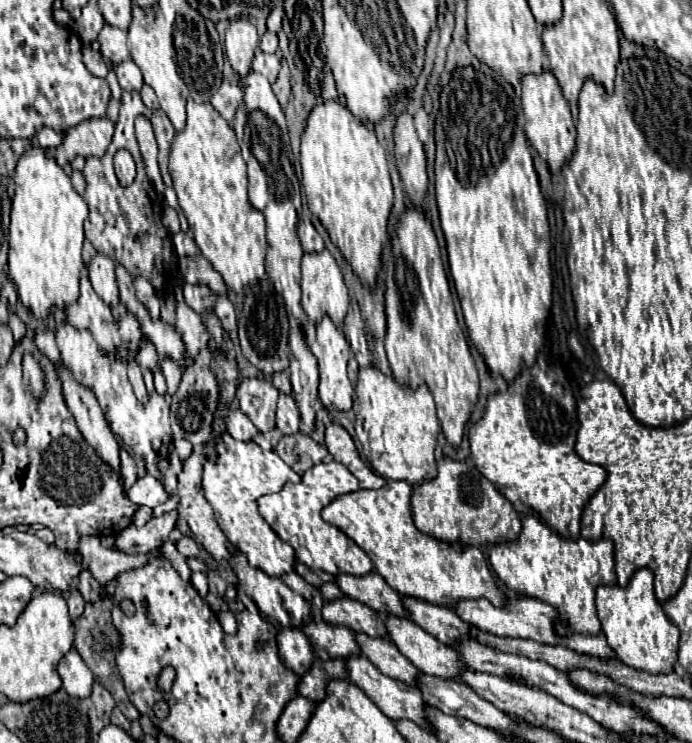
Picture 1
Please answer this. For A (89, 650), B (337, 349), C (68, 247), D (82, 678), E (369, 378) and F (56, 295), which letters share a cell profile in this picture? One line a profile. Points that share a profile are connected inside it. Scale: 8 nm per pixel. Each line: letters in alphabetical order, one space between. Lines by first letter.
A
B
C F
D
E

